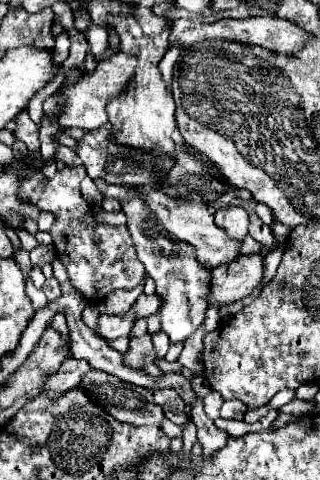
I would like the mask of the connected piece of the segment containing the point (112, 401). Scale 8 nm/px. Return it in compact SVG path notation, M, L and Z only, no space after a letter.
M88 371L84 377L82 377L82 385L88 389L88 393L92 393L92 397L96 397L96 401L106 407L108 413L112 413L118 421L124 421L124 423L130 423L130 425L156 425L160 427L162 421L166 419L164 417L164 411L160 405L154 403L154 397L152 397L152 391L146 389L146 387L138 387L138 385L130 385L126 381L120 381L108 373L102 373L102 371Z

